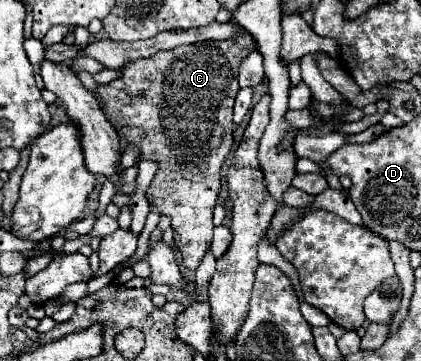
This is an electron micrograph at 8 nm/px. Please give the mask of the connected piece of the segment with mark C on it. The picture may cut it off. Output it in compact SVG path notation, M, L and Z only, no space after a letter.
M240 28L238 34L228 40L178 46L174 50L158 52L152 58L130 62L122 68L122 76L118 80L98 86L98 96L104 102L104 114L116 126L122 148L132 142L140 148L142 160L154 160L158 164L156 178L152 180L146 198L162 214L172 218L176 234L174 244L190 270L198 268L212 242L212 210L220 192L220 168L232 150L232 106L240 90L238 66L252 50L256 50L254 38Z

